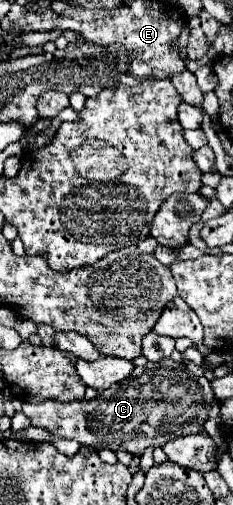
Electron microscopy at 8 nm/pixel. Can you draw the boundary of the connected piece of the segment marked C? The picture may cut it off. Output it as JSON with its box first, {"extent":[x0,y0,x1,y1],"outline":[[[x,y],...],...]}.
{"extent":[23,359,213,453],"outline":[[[163,359],[161,363],[147,363],[147,367],[135,367],[127,381],[119,385],[111,385],[93,401],[73,401],[73,403],[59,403],[59,401],[43,401],[43,403],[23,403],[23,413],[31,419],[33,427],[43,427],[57,437],[75,439],[85,447],[93,449],[125,449],[129,453],[143,453],[147,447],[161,447],[169,439],[183,437],[189,433],[199,433],[207,419],[207,413],[213,403],[211,385],[205,377],[197,377],[187,371],[183,363],[173,359]]]}

